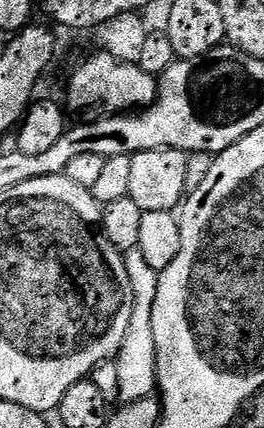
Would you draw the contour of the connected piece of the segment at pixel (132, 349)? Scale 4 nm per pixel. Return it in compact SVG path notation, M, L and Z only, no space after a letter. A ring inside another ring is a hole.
M131 249L124 254L126 271L130 271L130 287L134 287L134 315L130 319L130 331L126 331L126 339L122 343L119 355L114 359L118 367L118 386L121 402L127 403L146 399L157 392L156 384L156 347L154 345L154 299L158 295L160 274L142 256L142 251Z

